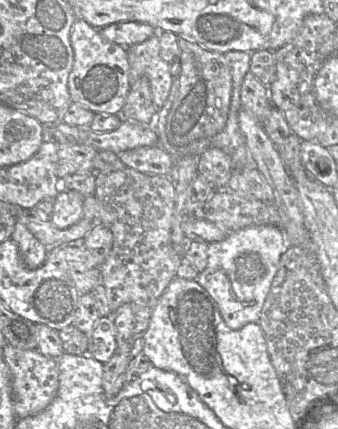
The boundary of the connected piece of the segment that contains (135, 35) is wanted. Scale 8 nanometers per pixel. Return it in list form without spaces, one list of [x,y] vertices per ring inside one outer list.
[[[121,22],[105,26],[99,32],[106,41],[127,49],[153,37],[157,29],[143,23]]]

